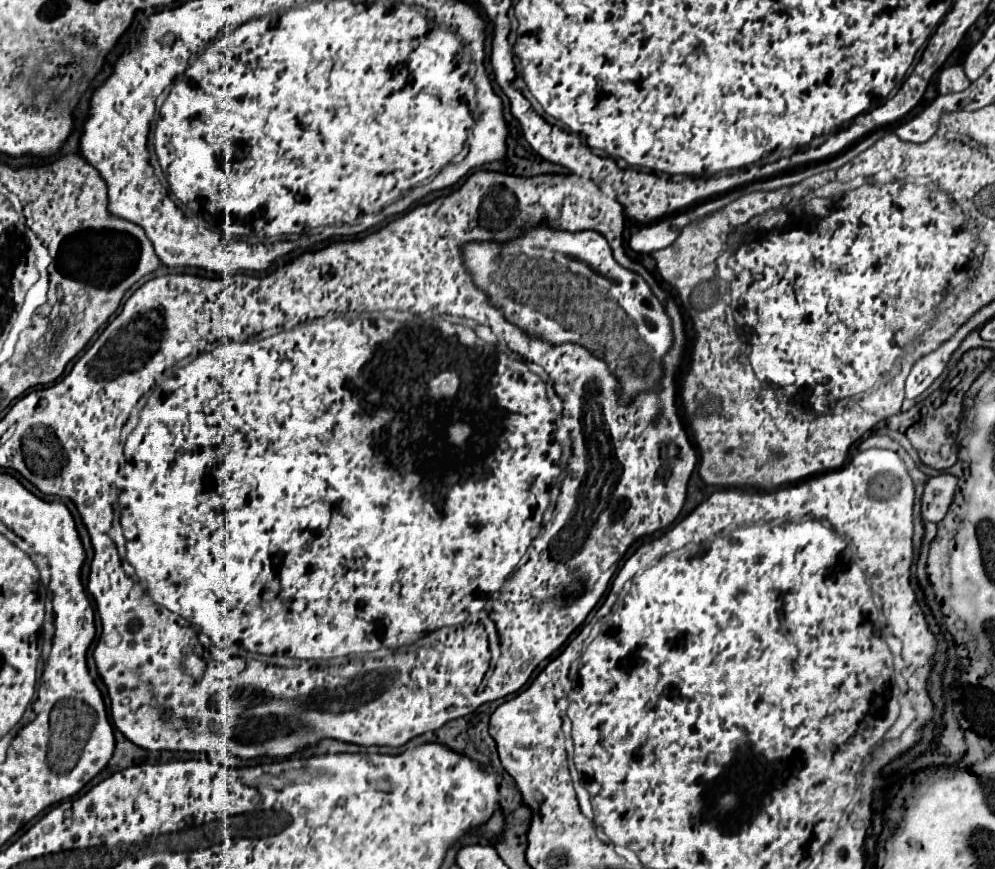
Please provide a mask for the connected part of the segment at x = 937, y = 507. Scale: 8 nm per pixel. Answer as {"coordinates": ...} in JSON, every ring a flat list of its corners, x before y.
{"coordinates":[[940,474,930,478,922,496,922,520,940,522,946,516,946,510,956,492,956,478,950,474]]}

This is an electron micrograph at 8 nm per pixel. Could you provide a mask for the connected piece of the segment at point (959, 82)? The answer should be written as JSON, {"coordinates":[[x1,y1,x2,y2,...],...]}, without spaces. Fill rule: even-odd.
{"coordinates":[[950,66,950,68,944,68,940,72,940,80,938,80,938,92,940,94,950,94,954,90,964,90,968,88,970,80,964,72,962,66]]}

